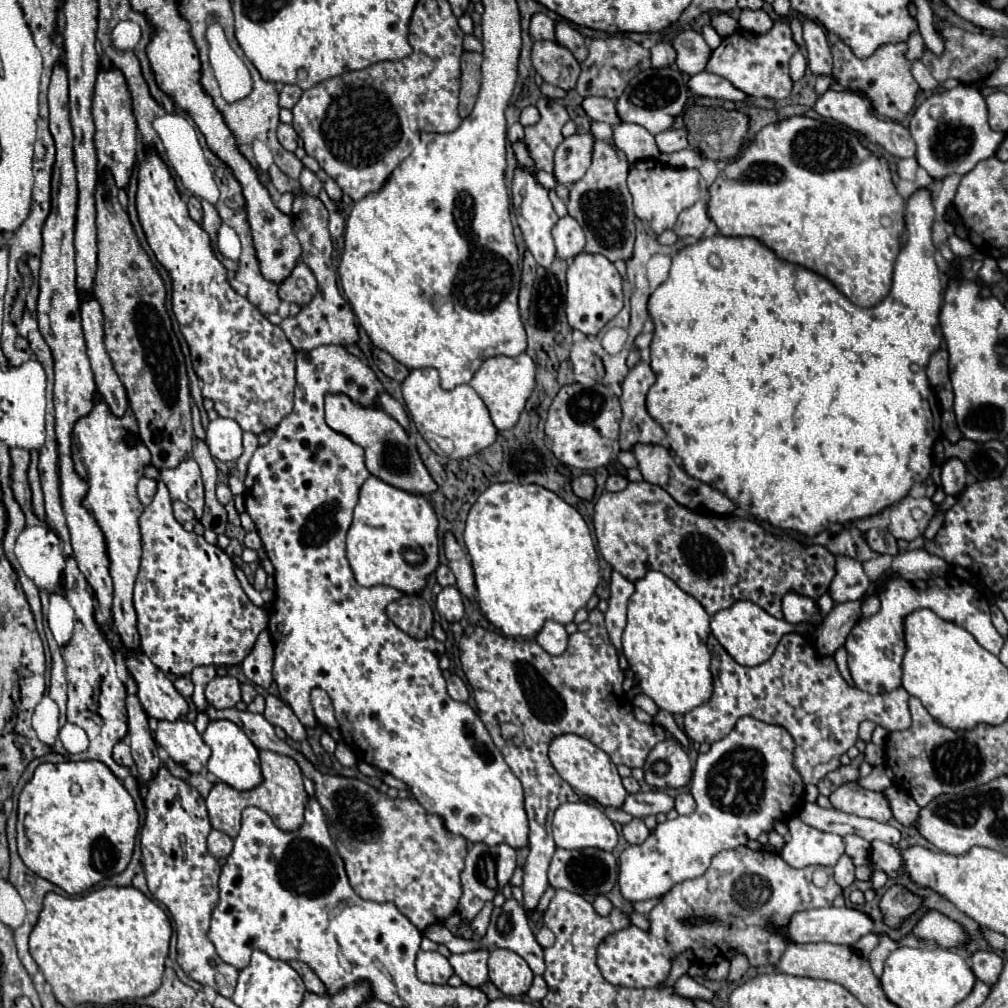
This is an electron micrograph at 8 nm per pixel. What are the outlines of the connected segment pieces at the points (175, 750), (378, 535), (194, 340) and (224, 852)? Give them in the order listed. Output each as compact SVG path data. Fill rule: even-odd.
M186 720L158 722L156 742L170 754L174 762L184 766L192 774L200 772L210 758L210 748L198 734L196 726Z
M370 476L360 488L360 500L354 508L354 520L346 540L346 558L360 586L384 584L404 594L420 594L428 584L428 576L438 568L438 516L434 504L424 494L412 494Z
M154 150L146 154L146 160L138 168L138 194L136 208L146 240L156 256L156 260L168 270L172 278L172 312L180 324L180 332L190 348L192 368L196 376L204 382L202 396L214 402L218 416L232 418L240 424L244 432L262 434L274 430L294 406L294 386L296 386L296 350L288 342L280 326L268 322L268 318L244 296L228 284L226 268L216 258L210 236L188 216L188 208L182 202L176 184L168 172L168 166L158 158Z
M212 830L208 834L208 850L214 858L220 858L220 860L226 858L232 852L232 846L234 846L234 840L228 834L220 830Z

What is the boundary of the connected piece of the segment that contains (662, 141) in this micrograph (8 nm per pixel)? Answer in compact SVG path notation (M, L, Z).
M670 129L655 136L656 144L662 153L678 152L690 146L688 130Z

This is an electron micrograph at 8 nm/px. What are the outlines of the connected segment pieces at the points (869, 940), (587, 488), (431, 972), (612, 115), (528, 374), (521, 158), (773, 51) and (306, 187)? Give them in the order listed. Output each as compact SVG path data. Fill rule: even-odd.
M866 934L866 936L860 938L860 942L856 942L856 946L852 946L852 948L854 948L858 954L864 952L864 956L868 956L876 944L878 944L878 936L876 936L876 934Z
M580 474L578 478L572 480L572 490L578 498L582 500L592 500L596 492L596 480L590 474Z
M420 950L416 956L416 972L418 978L426 984L448 984L450 976L454 974L448 958L440 952L424 952Z
M584 98L582 102L586 114L592 118L592 120L600 120L600 122L606 122L606 124L620 124L620 116L616 114L616 102L614 100L608 100L608 98Z
M524 352L520 356L492 356L482 362L482 366L474 372L470 386L478 392L478 396L484 400L486 408L490 410L492 422L498 430L508 430L518 422L520 412L524 410L524 404L528 396L534 390L534 362Z
M516 140L516 142L512 142L512 150L514 150L514 156L516 156L518 164L524 164L526 168L530 168L530 170L536 170L536 168L532 166L532 160L530 160L530 156L528 156L528 152L526 152L526 146L524 146L524 142L522 142L522 140Z
M780 20L764 36L756 36L746 30L738 30L732 36L724 38L722 44L712 52L706 70L730 80L736 88L740 88L748 96L782 100L790 94L790 88L792 88L792 80L788 74L788 60L794 52L798 52L798 46L792 40L790 26L788 26L788 22Z
M304 168L302 170L302 174L300 174L300 186L302 186L302 190L306 192L306 194L312 194L312 196L318 196L320 194L320 190L322 190L322 182L316 178L316 174L314 172L310 172L308 168Z

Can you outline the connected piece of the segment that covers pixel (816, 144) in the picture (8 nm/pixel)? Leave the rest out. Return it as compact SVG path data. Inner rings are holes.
M792 116L792 118L786 118L782 122L768 124L760 132L754 134L754 138L746 146L746 150L736 160L728 162L728 166L710 184L708 194L710 194L710 198L708 198L708 216L718 226L718 232L722 236L746 236L746 238L758 240L760 244L770 248L780 260L798 264L798 266L808 268L808 270L820 274L822 278L830 280L856 306L872 308L888 294L888 290L892 286L894 260L896 260L898 250L900 250L900 234L904 230L904 200L898 196L896 186L892 184L892 174L890 174L890 168L888 168L886 160L872 156L860 144L858 136L852 130L848 130L848 128L844 128L840 124L818 122L818 120L812 120L812 118L806 118L806 116Z

